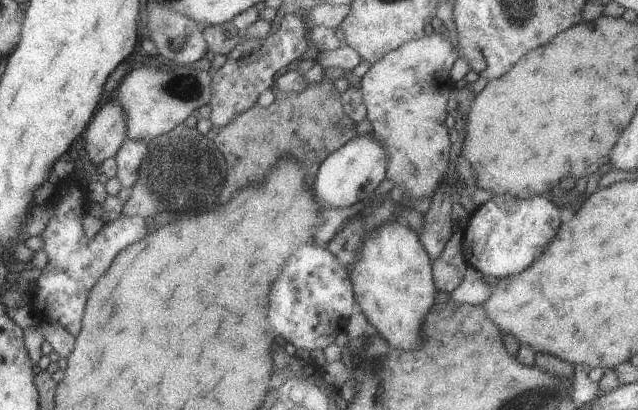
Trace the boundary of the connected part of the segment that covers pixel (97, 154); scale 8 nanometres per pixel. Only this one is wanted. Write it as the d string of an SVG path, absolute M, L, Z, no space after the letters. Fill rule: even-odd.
M112 99L102 108L98 108L98 112L86 125L82 136L86 156L94 168L98 168L106 158L114 157L127 138L124 114L117 100Z

